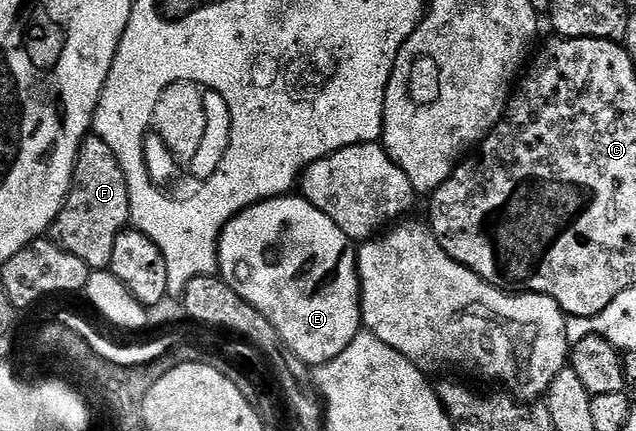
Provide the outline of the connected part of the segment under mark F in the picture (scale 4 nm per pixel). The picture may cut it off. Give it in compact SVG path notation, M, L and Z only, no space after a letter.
M96 133L85 136L77 154L77 164L73 170L73 183L65 198L63 209L51 228L51 238L67 253L75 253L79 261L88 265L90 271L104 271L111 265L111 253L115 250L115 237L130 226L129 194L127 177L107 146Z

